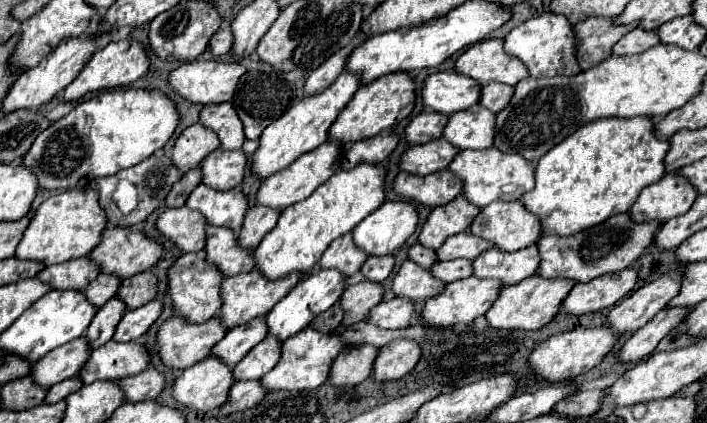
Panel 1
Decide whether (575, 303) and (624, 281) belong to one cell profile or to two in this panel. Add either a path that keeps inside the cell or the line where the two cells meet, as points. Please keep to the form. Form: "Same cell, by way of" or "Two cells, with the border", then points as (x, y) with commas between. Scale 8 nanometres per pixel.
Same cell, by way of (583, 304), (599, 304)

